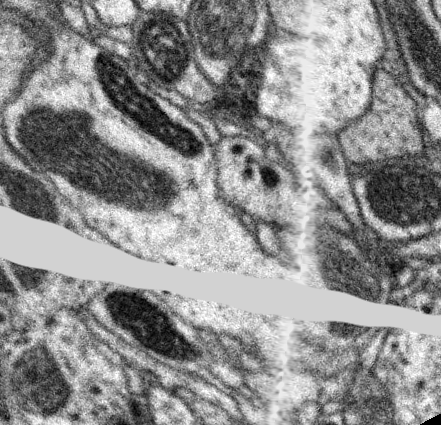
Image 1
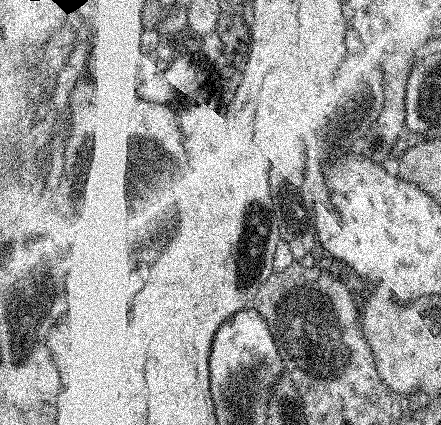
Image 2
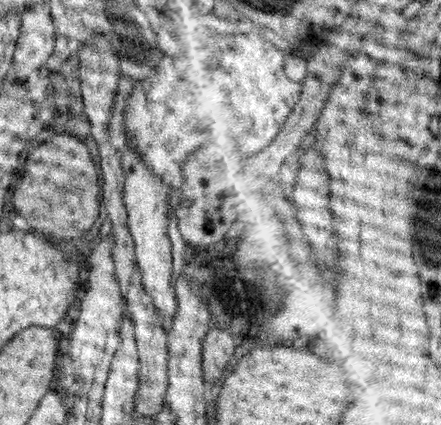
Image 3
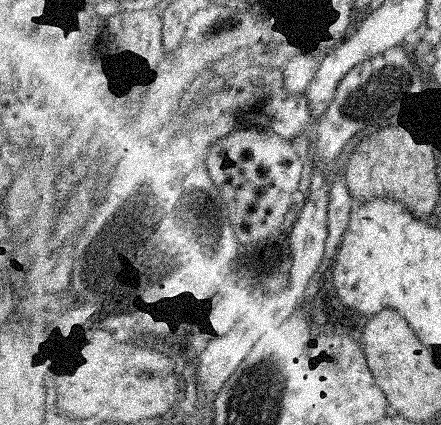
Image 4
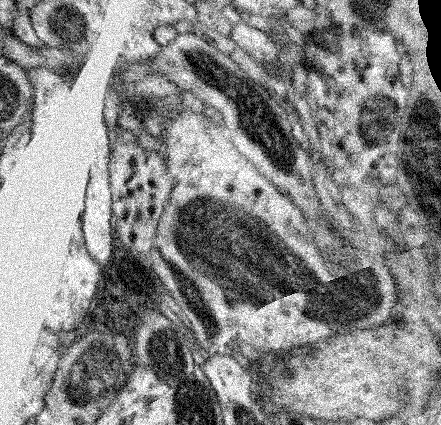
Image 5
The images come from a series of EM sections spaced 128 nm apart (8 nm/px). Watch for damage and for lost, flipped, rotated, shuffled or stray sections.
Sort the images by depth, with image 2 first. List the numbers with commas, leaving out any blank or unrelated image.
2, 1, 5, 4, 3

